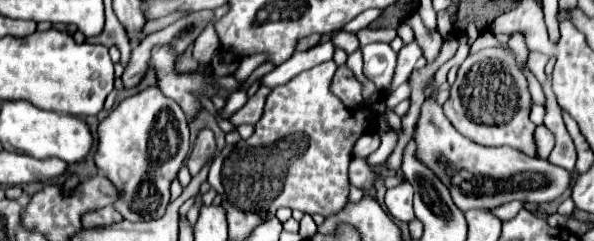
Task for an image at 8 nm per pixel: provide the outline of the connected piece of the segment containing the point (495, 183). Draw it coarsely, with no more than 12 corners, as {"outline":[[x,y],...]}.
{"outline":[[434,87],[416,127],[422,161],[460,211],[554,201],[572,175],[510,147],[480,147]]}

